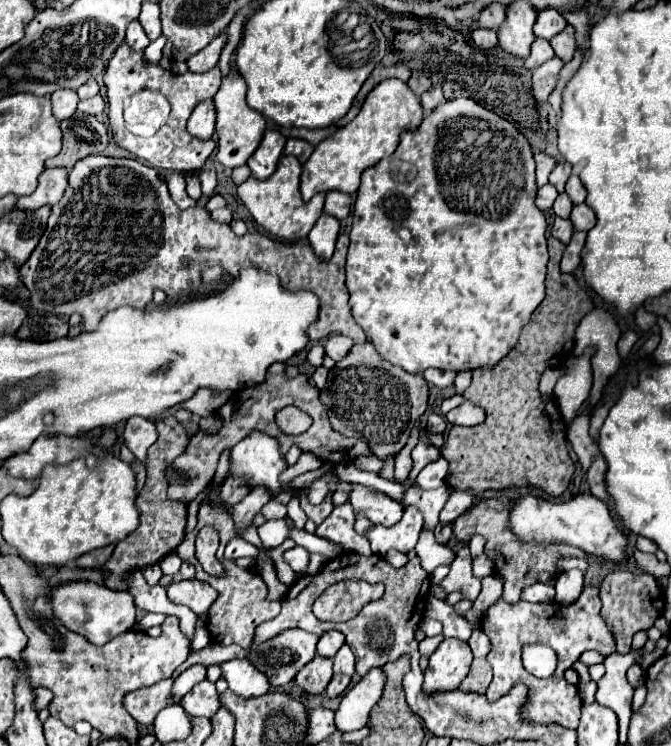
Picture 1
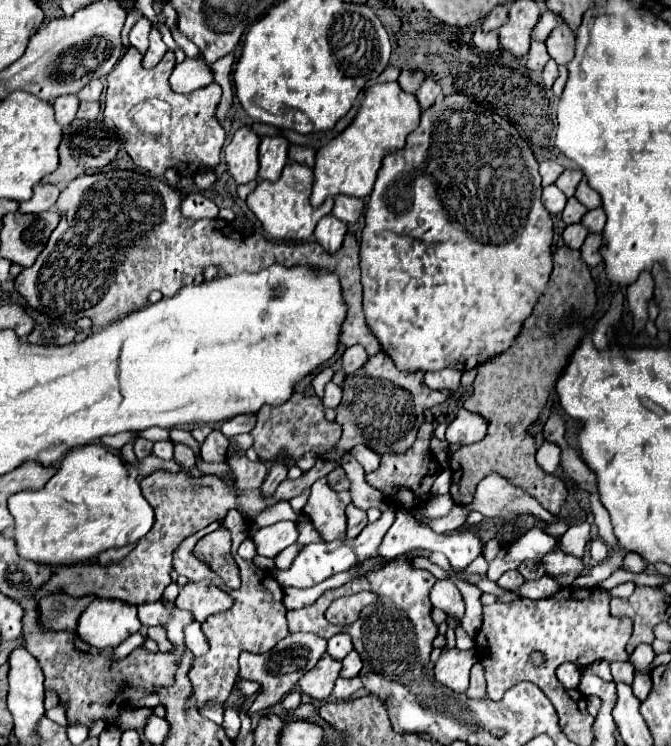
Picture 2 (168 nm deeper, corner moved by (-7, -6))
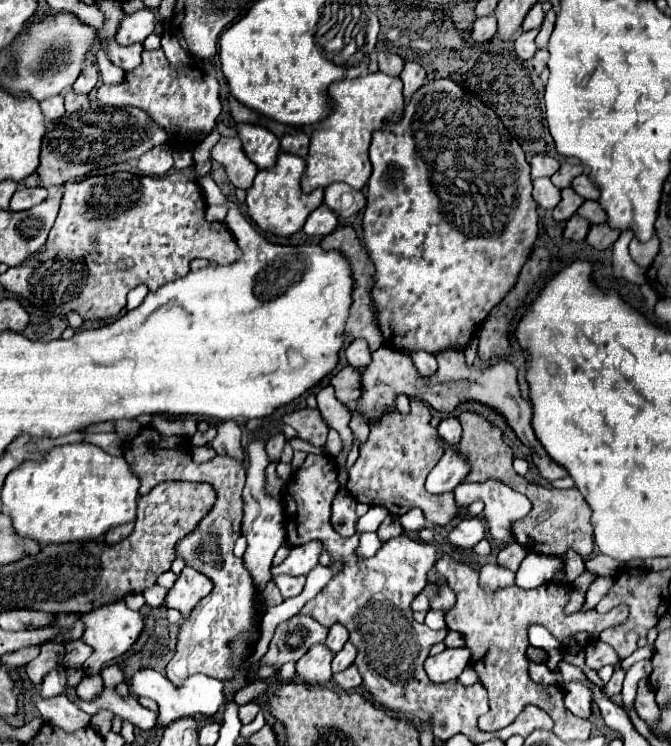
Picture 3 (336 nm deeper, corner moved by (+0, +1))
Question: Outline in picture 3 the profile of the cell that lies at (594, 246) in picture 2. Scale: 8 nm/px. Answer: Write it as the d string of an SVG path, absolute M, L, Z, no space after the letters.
M602 223L602 225L592 225L588 235L586 235L586 243L592 247L592 249L598 249L598 251L604 251L610 243L614 243L618 239L618 231L612 229L612 239L610 239L610 225L608 223Z

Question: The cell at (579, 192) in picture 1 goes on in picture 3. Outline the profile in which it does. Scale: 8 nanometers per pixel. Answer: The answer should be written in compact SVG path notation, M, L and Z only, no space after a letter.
M582 173L582 175L578 175L574 181L572 181L572 189L582 197L582 199L598 199L598 189L596 189L596 185L588 179L588 175L586 173Z

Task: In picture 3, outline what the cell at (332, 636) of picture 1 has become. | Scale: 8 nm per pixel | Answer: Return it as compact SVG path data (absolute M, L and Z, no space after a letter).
M340 623L332 625L330 631L328 631L328 637L326 637L326 647L328 647L330 651L338 653L338 651L344 647L346 641L348 641L348 631L346 631L346 627L340 625Z

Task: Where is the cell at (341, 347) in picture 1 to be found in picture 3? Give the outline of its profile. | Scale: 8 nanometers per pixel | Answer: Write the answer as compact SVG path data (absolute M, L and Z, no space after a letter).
M354 339L348 347L346 347L346 359L352 367L356 369L364 369L370 361L370 349L366 345L364 339Z

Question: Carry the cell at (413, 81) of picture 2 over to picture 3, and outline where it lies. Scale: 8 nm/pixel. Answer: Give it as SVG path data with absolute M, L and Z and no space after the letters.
M378 53L378 65L380 65L380 71L386 73L386 75L394 75L394 77L400 77L402 69L404 69L404 61L394 55L394 53Z

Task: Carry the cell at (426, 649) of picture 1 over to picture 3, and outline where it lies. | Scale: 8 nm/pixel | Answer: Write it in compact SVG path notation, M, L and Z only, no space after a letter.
M438 579L438 583L440 583L440 593L438 593L438 595L434 597L434 601L432 601L432 609L434 609L434 611L448 613L448 611L454 607L454 603L456 603L454 593L452 593L452 589L444 583L444 579Z

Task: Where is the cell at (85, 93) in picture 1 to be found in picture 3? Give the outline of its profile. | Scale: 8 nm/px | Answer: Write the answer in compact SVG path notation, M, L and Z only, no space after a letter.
M86 65L82 69L82 73L78 75L78 79L74 81L72 89L74 93L90 93L98 83L98 67L96 65Z

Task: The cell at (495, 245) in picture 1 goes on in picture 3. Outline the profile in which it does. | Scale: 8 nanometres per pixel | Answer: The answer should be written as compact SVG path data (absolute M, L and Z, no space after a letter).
M438 79L432 83L426 83L420 87L410 103L404 107L404 117L386 127L384 131L376 131L372 135L370 145L370 161L372 161L372 175L368 181L366 191L366 209L362 217L362 237L364 245L368 249L370 261L374 265L374 285L370 289L370 299L376 313L376 323L382 331L384 345L388 345L394 351L416 353L442 353L450 349L466 349L474 337L474 333L482 327L486 317L494 307L502 303L502 299L514 289L518 283L518 275L526 261L530 259L532 245L538 239L538 203L532 199L532 179L530 179L530 165L526 161L526 155L520 147L520 143L506 131L500 117L484 105L474 95L466 93L462 87L458 87L452 79Z

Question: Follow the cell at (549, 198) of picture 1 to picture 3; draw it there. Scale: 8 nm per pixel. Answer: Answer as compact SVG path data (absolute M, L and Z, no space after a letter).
M540 177L534 181L534 199L542 209L554 209L560 201L560 191L552 185L548 177Z

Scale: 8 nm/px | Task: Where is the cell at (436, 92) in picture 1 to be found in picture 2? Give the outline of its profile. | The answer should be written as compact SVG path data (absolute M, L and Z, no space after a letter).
M425 78L423 84L421 84L419 90L417 90L417 102L419 102L421 110L427 110L427 108L429 108L433 102L437 102L441 96L443 96L443 94L441 94L439 84L437 84L435 80L431 80L431 78Z

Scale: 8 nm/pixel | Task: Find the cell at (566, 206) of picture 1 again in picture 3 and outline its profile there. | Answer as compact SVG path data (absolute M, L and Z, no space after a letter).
M572 187L564 189L562 191L562 201L554 207L554 219L556 221L568 221L578 211L578 207L582 203L584 203L584 199L580 195L576 195Z

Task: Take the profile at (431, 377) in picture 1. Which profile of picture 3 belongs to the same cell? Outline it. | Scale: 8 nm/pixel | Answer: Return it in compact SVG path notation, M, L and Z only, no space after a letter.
M418 351L418 353L412 353L412 359L414 359L414 365L418 369L418 373L422 377L430 377L438 371L438 361L434 355L426 353L426 351Z

